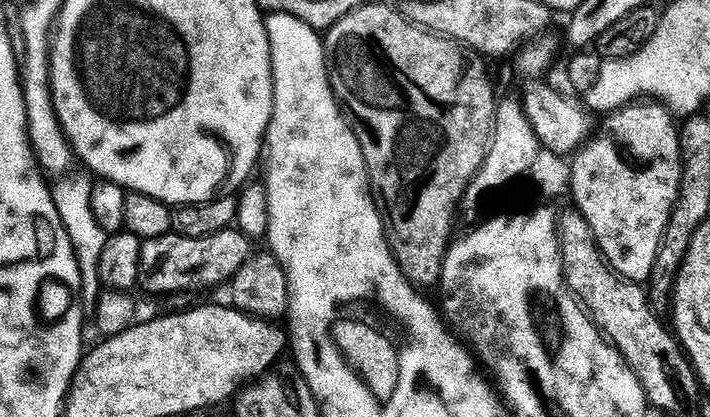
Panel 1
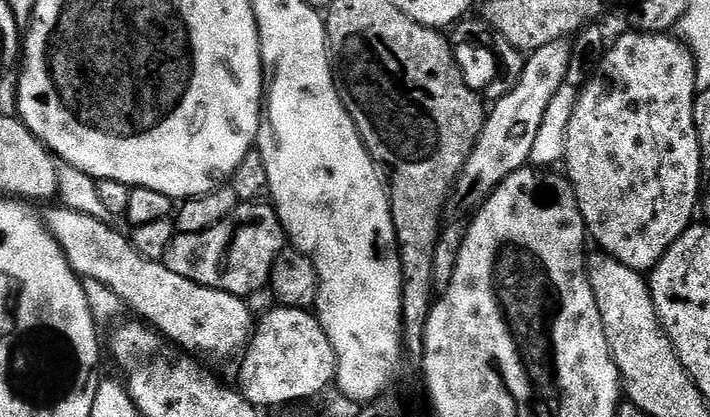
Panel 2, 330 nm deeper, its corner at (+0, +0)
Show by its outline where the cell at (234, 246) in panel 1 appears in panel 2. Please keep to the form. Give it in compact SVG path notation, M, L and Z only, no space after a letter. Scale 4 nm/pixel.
M244 202L231 216L227 216L210 230L173 235L170 246L163 254L162 262L171 272L190 282L207 288L217 288L220 292L229 292L231 296L248 298L255 288L260 288L263 284L265 287L269 283L272 268L277 260L281 259L283 252L280 251L283 250L284 244L286 248L284 227L280 225L275 207L268 202Z

